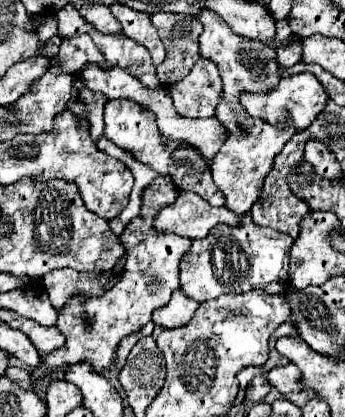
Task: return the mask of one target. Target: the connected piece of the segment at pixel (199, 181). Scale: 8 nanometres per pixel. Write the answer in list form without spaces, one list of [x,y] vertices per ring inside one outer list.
[[[181,143],[173,151],[173,157],[175,163],[169,167],[169,177],[179,189],[201,195],[205,201],[209,201],[209,205],[225,205],[225,197],[211,177],[209,161],[201,157],[195,145]]]

